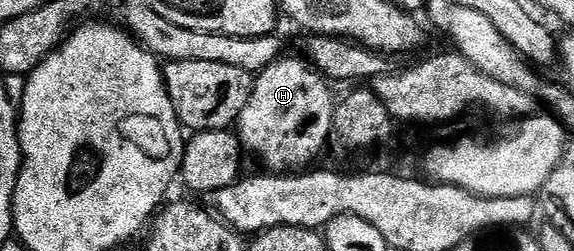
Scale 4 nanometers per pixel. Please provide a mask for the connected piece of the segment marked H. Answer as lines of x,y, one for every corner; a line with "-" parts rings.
281,57
255,76
249,105
241,109
237,124
240,144
250,154
252,151
271,173
295,173
314,164
311,162
322,153
327,138
332,138
335,125
332,84
306,58
287,58

